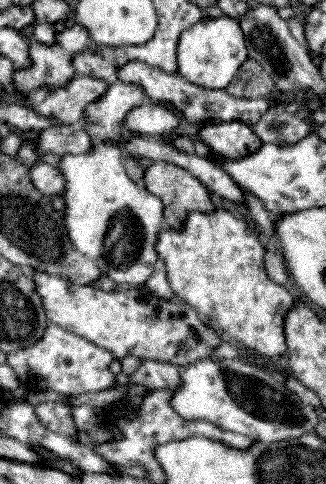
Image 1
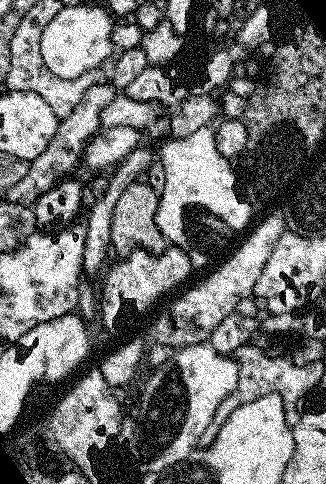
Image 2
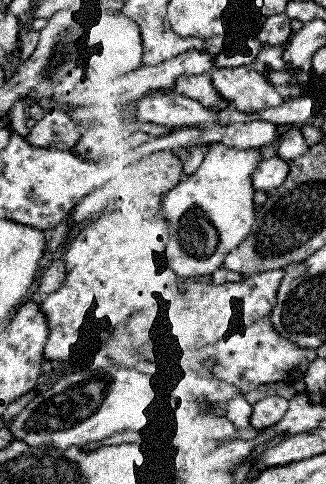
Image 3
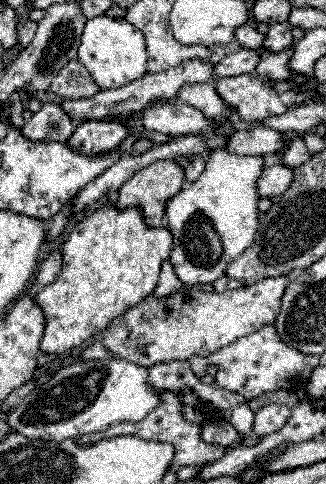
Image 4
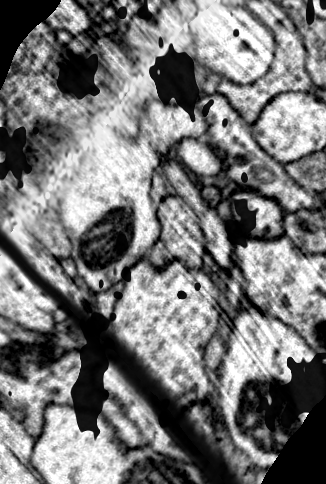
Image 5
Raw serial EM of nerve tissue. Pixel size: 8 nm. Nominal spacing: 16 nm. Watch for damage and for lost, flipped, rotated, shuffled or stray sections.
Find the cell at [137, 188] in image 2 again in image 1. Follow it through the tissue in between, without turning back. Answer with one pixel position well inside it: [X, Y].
[180, 193]

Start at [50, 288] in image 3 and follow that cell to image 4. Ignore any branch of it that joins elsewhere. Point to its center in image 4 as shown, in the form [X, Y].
[51, 269]

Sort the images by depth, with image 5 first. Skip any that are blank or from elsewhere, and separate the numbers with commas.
5, 1, 2, 4, 3

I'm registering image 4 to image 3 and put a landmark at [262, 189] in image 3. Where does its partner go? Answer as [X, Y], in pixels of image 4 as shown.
[265, 197]

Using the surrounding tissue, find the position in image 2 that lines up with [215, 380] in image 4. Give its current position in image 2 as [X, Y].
[271, 310]

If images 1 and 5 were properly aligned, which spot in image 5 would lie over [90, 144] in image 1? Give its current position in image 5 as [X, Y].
[137, 136]

